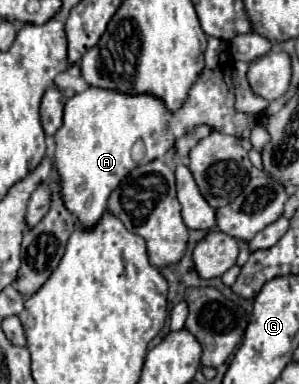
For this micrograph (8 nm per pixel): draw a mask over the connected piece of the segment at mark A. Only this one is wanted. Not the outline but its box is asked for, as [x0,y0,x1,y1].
[54,36,260,228]

